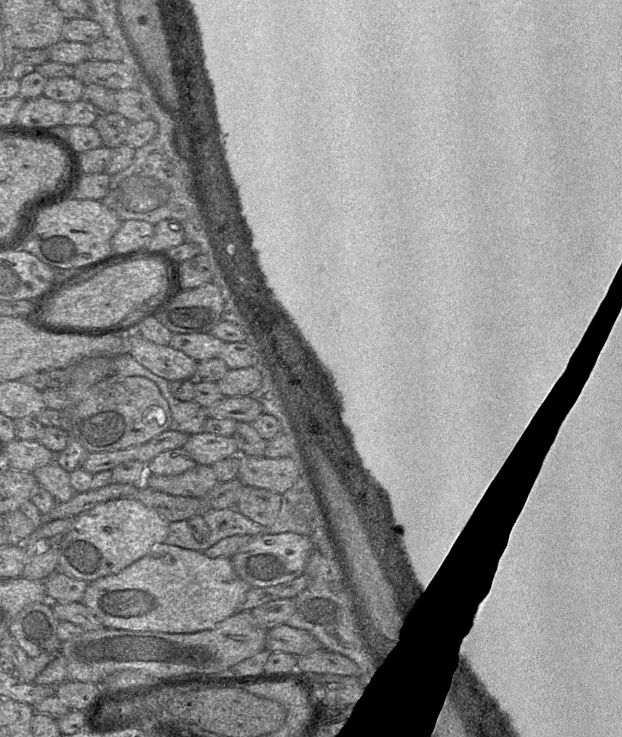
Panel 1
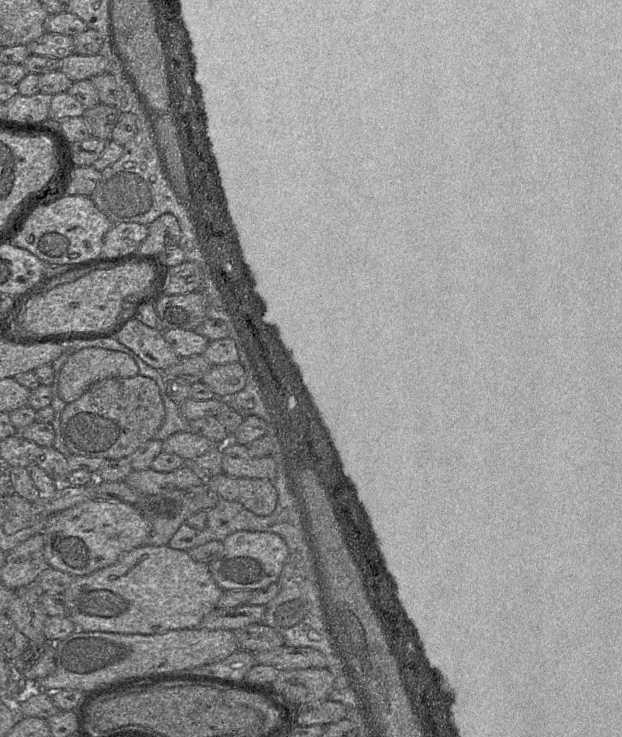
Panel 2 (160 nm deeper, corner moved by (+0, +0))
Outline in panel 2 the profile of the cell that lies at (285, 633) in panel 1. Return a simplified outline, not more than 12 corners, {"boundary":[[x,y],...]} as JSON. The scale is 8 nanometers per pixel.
{"boundary":[[264,624],[233,632],[239,649],[251,653],[284,645]]}

